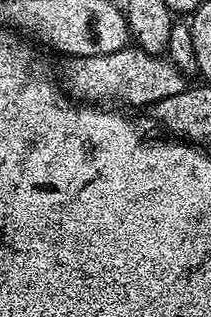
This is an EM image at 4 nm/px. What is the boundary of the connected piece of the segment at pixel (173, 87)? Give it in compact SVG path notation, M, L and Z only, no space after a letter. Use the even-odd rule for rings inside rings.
M133 43L120 51L112 51L112 55L71 57L65 63L61 77L65 92L82 103L127 101L130 105L150 107L188 87L187 78L167 58L145 52Z

